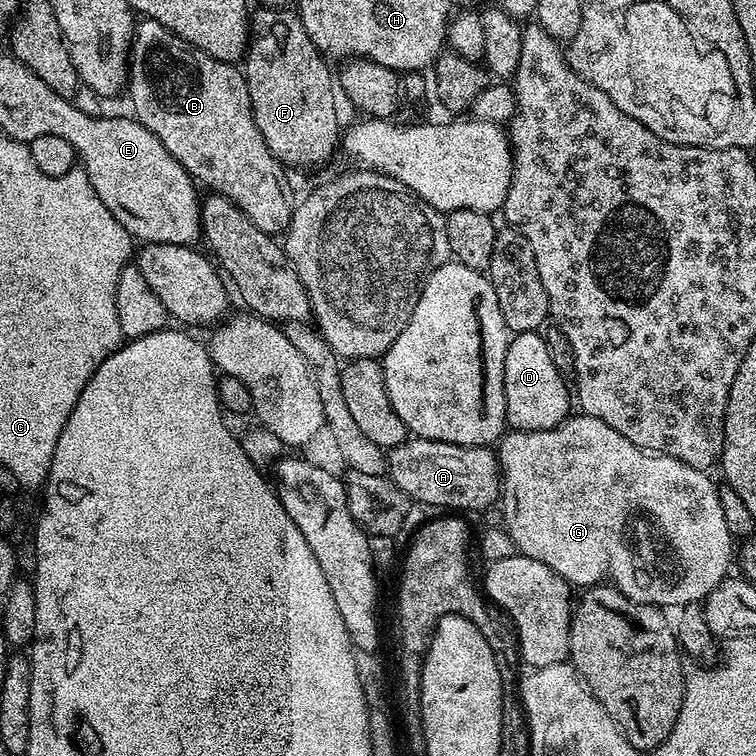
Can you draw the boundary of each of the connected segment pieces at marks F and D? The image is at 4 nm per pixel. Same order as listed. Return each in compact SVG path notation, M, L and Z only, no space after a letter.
M257 8L250 16L251 39L242 64L254 122L266 146L270 146L280 163L289 169L324 164L342 144L334 72L328 69L329 61L320 55L314 42L310 42L310 34L306 34L295 11Z
M539 331L513 335L508 342L504 363L507 427L518 432L541 432L557 428L568 419L570 388L564 385L564 380L550 359L550 350L546 350L546 342Z

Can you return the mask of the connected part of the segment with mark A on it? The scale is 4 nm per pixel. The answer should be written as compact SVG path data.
M409 438L391 449L387 458L387 475L412 502L432 504L437 510L488 508L502 495L500 462L488 446L464 448L460 444Z

